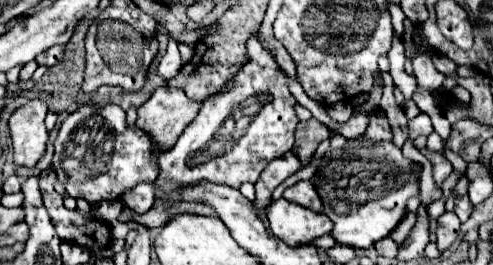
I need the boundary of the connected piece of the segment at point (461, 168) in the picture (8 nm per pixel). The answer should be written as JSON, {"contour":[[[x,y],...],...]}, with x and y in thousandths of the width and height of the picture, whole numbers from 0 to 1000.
{"contour":[[[901,551],[901,566],[905,566],[905,596],[909,596],[909,611],[917,619],[917,634],[921,634],[921,649],[929,649],[933,657],[933,672],[941,664],[945,645],[945,611],[929,589],[929,581],[921,581],[921,574],[913,574],[905,551]]]}

